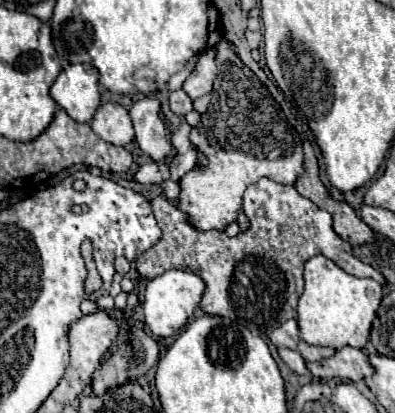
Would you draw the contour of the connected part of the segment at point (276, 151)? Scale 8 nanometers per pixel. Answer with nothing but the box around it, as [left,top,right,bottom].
[176,39,302,229]

